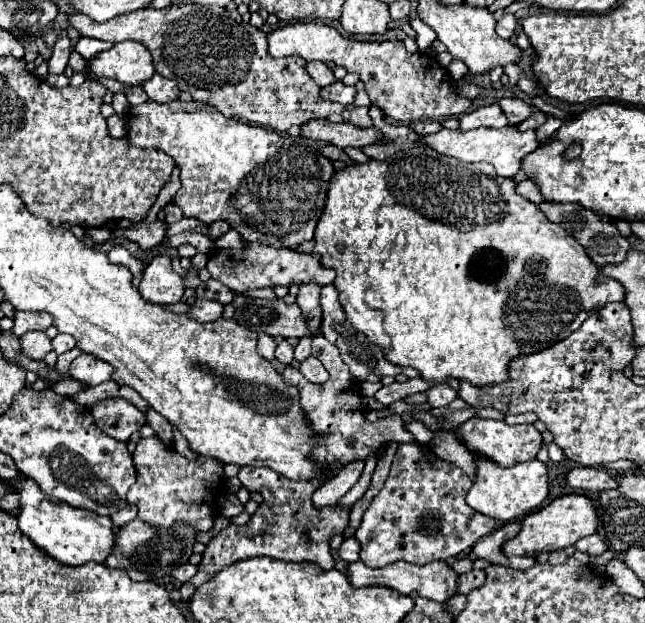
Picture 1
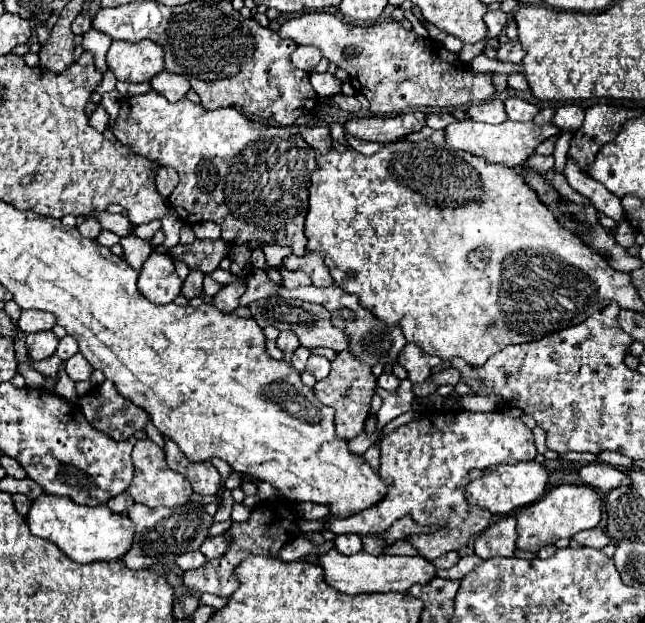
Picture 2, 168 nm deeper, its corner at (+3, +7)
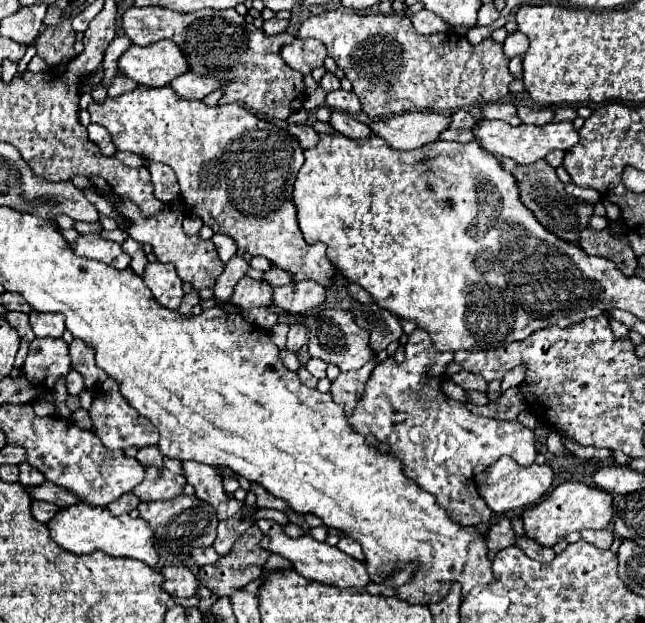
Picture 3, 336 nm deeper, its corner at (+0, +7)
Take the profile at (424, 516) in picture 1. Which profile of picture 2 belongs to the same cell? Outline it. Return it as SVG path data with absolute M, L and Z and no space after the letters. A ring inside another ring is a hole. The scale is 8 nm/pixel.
M427 407L421 413L419 421L405 423L405 425L397 427L395 431L383 435L379 441L379 447L381 447L379 475L383 479L387 479L387 477L393 479L393 487L389 489L387 497L383 499L383 503L379 503L367 511L361 511L349 519L325 521L325 529L335 535L345 535L345 533L361 533L361 535L379 533L381 535L387 527L391 527L391 523L395 519L409 513L419 525L439 525L441 527L435 533L415 535L409 539L409 543L429 561L435 557L441 557L447 551L459 549L461 545L465 545L469 541L469 537L481 533L491 523L491 517L493 517L491 511L487 511L479 505L471 505L465 499L465 487L469 483L471 469L483 469L483 467L491 467L491 465L499 465L499 463L533 461L537 455L535 443L533 443L533 433L521 419L513 419L503 411L495 411L495 415L489 415L489 413L473 413L473 411L447 411L447 409L435 409L435 407Z

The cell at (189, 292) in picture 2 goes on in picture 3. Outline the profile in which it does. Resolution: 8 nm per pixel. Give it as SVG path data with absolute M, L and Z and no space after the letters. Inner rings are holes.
M192 289L190 293L186 293L186 295L184 295L182 305L178 307L178 313L188 315L188 313L192 311L192 307L194 307L194 305L198 305L198 303L200 303L200 295L198 295L198 291L196 291L196 289Z

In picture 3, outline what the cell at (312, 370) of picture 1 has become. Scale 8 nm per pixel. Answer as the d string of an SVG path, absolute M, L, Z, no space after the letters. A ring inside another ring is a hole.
M310 359L306 363L306 369L316 377L316 379L324 379L326 377L326 363L318 361L318 359Z

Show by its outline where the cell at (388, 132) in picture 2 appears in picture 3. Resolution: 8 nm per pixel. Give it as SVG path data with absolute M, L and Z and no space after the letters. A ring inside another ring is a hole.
M414 111L372 121L368 127L372 135L378 135L390 147L410 151L438 141L438 135L448 129L448 123L450 115L434 111Z

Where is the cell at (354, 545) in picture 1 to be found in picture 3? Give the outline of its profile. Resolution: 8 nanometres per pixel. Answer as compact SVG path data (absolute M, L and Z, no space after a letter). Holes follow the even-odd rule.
M340 537L340 543L336 545L340 551L344 551L346 555L358 559L358 561L364 561L364 553L362 553L362 547L358 545L358 541L354 541L352 537Z

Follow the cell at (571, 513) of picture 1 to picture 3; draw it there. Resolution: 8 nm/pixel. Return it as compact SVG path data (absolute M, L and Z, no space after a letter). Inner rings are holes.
M562 483L558 485L544 501L540 501L534 507L528 507L522 513L522 523L524 523L524 533L534 539L536 543L542 543L544 547L552 547L558 541L566 539L568 533L572 531L582 531L582 529L604 529L610 519L612 519L612 495L598 489L598 487L588 487L584 483Z

